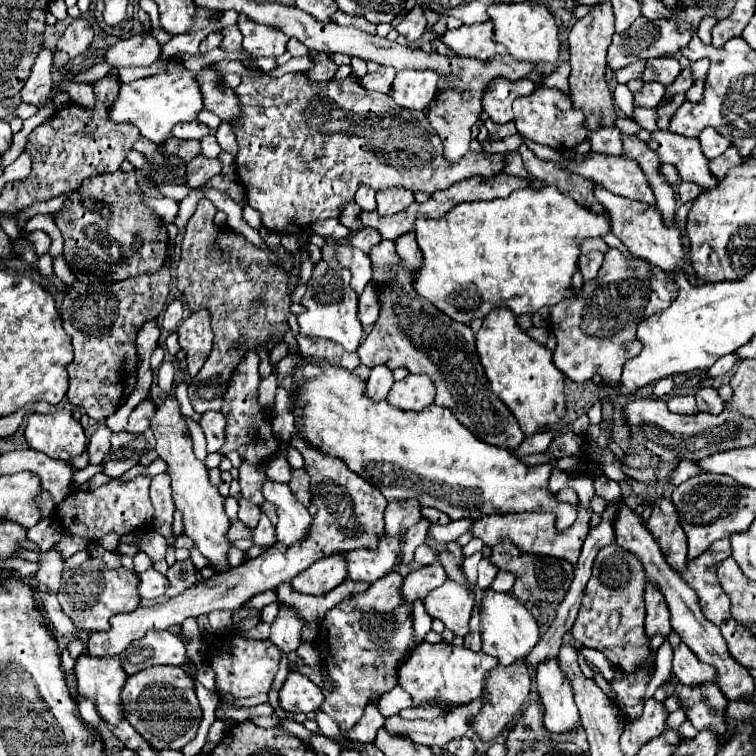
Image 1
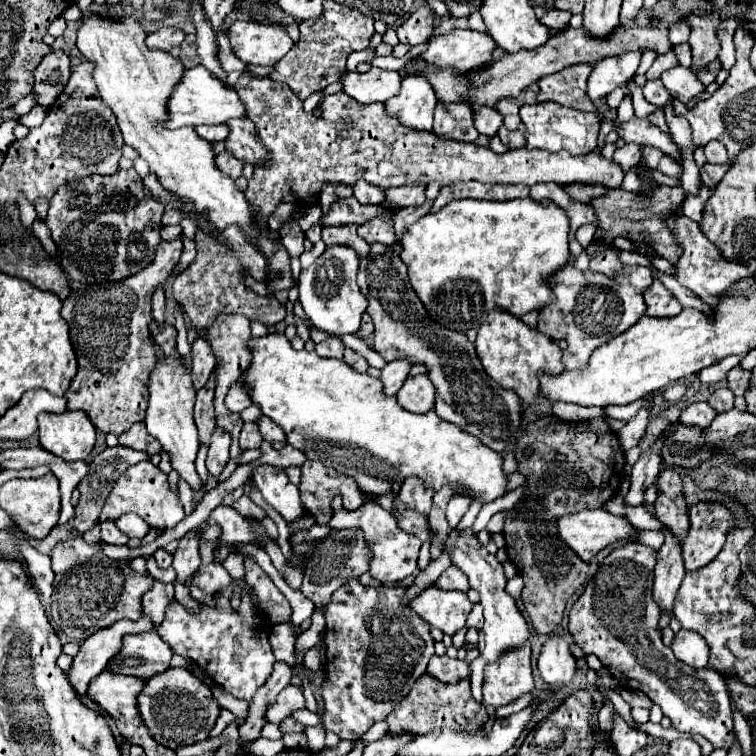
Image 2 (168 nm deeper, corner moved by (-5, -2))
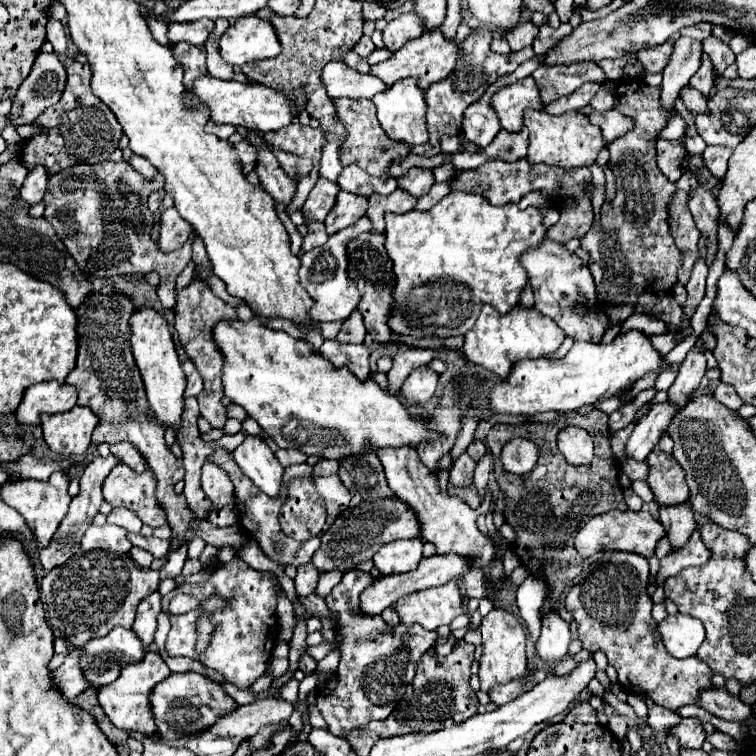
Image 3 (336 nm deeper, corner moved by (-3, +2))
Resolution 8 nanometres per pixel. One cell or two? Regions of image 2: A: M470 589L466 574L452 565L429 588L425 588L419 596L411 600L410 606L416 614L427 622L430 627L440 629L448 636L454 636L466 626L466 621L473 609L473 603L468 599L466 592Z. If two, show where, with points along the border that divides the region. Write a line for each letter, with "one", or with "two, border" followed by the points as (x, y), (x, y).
A: two, border (432, 585), (447, 590), (460, 589), (465, 592)

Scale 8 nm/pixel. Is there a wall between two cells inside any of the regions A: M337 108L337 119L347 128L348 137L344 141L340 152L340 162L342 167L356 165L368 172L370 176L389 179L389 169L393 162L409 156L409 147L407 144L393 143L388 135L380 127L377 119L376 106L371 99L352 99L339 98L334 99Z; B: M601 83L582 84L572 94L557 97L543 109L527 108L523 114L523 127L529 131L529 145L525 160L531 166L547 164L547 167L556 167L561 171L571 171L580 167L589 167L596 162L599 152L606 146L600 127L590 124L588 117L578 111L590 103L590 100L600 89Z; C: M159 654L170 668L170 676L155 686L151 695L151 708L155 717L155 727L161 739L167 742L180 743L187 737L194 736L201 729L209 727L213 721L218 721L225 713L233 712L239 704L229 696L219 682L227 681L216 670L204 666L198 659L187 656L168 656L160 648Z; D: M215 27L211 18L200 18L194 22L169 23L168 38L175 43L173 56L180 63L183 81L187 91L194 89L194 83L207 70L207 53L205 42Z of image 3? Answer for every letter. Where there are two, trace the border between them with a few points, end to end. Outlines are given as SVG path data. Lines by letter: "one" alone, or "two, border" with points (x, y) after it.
A: one
B: two, border (542, 109), (554, 115), (571, 110), (577, 111)
C: two, border (171, 673), (188, 670), (197, 671), (218, 682)
D: two, border (175, 43), (184, 40), (204, 45)

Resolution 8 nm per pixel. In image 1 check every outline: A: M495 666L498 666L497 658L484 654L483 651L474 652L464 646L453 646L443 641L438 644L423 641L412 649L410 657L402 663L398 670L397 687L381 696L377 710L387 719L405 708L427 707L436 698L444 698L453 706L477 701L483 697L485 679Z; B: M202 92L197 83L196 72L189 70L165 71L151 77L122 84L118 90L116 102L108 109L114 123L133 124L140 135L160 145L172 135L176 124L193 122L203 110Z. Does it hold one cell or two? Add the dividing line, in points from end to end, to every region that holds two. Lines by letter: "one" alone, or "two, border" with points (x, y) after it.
A: two, border (397, 685), (409, 694), (416, 706)
B: one

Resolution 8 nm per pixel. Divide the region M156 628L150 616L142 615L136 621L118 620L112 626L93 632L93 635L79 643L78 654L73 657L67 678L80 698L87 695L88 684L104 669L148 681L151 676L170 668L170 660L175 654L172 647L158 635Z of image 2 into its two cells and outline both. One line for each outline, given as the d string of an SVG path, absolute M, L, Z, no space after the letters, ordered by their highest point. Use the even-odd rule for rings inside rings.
M142 615L136 621L127 619L118 620L118 622L112 624L112 626L107 626L107 628L93 632L93 635L79 643L78 654L73 657L73 664L67 678L70 681L70 685L72 685L80 695L80 698L84 698L85 695L87 695L88 684L90 684L92 679L98 676L98 674L101 674L104 669L107 669L110 660L113 660L114 656L122 650L123 642L125 642L127 635L152 631L156 630L156 628L150 616Z
M156 630L140 632L125 637L122 650L114 656L113 660L110 660L107 669L148 681L151 676L165 672L167 668L170 668L170 660L174 655L172 647L162 640Z

